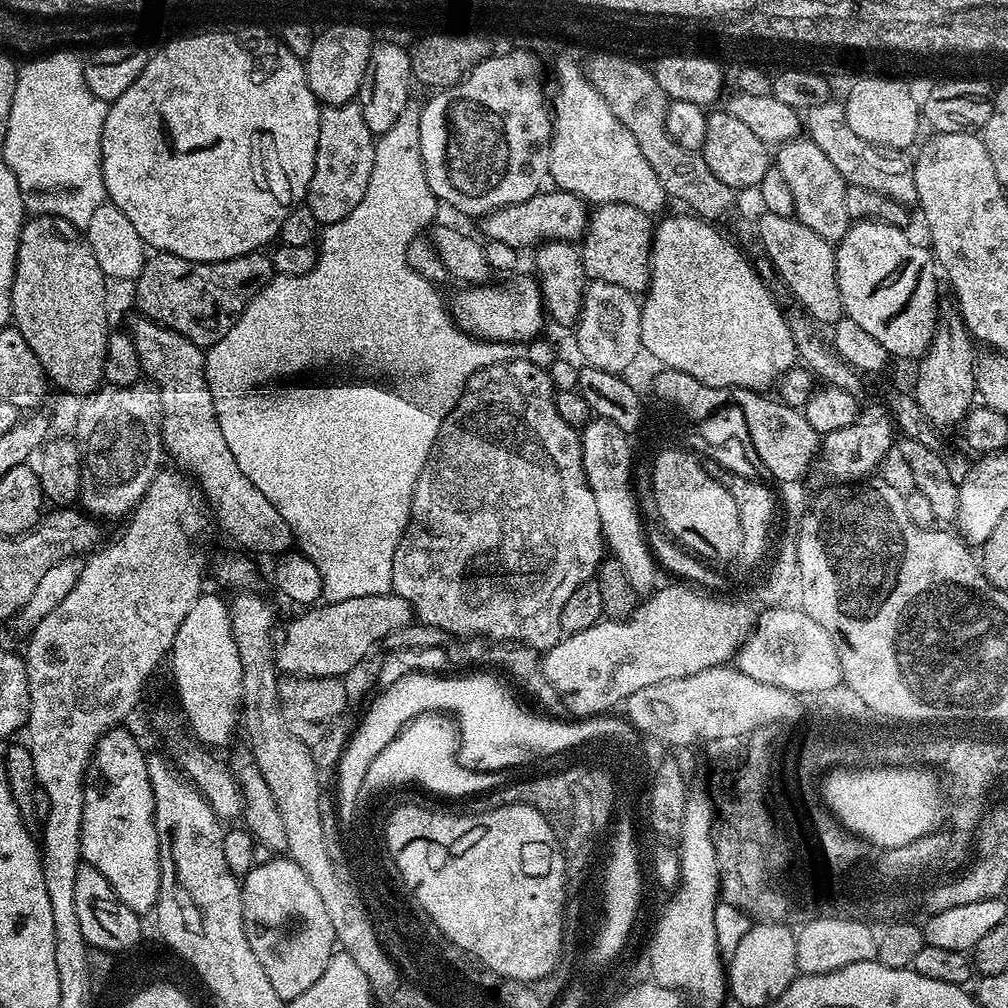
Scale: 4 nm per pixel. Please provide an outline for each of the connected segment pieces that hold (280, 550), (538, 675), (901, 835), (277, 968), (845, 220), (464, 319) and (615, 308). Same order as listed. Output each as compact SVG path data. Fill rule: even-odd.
M136 318L130 331L134 346L138 346L143 375L160 390L160 433L165 453L185 464L180 466L200 485L215 523L217 520L221 530L234 543L241 544L245 553L276 558L288 552L294 541L290 526L286 526L286 518L282 518L282 514L274 510L274 502L270 502L270 498L242 474L238 462L234 462L234 454L230 454L230 446L226 446L204 369L205 349L164 324L156 324L147 318Z
M413 622L407 624L402 630L394 630L394 634L390 634L386 641L389 649L420 649L428 647L444 648L449 656L451 663L457 669L464 670L468 664L468 660L472 664L501 664L506 671L512 676L517 676L538 699L544 704L556 704L558 697L556 691L550 686L550 682L544 677L544 673L540 671L541 657L538 655L537 649L529 648L526 644L518 644L515 642L501 642L499 640L489 640L487 638L454 638L452 633L442 630L438 626L430 626L429 624L421 624Z
M840 766L824 780L824 800L827 811L843 824L847 831L877 848L906 846L923 835L930 835L941 827L942 780L931 767L907 766Z
M287 858L255 865L242 877L240 897L252 947L272 976L278 998L291 1002L298 994L306 994L322 978L322 970L326 970L334 955L338 939L322 897L314 890L310 878L306 878L302 866Z
M797 138L786 141L775 149L774 166L780 171L782 178L786 178L786 186L790 186L794 194L794 215L802 222L802 226L810 226L810 230L814 230L814 234L818 234L818 238L823 240L840 241L854 222L846 211L846 190L849 184L842 178L842 174L838 174L838 169L830 163L830 158L826 158L826 154L822 154L822 150L818 150L818 146L814 146L812 140Z
M513 275L505 284L500 284L497 288L488 288L487 283L475 286L461 287L461 292L457 294L453 300L450 300L450 311L453 320L459 324L460 329L464 332L476 336L480 340L497 340L503 344L519 345L520 340L523 342L531 342L541 335L540 332L544 328L544 320L546 321L546 309L544 307L544 296L540 293L540 285L531 275L520 276Z
M593 280L589 283L580 320L574 325L576 348L587 367L627 373L627 368L642 356L641 307L637 293L622 290L622 286L614 286L614 282Z

